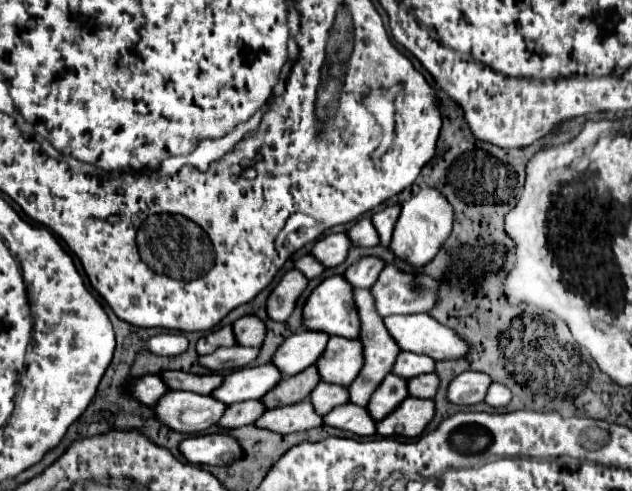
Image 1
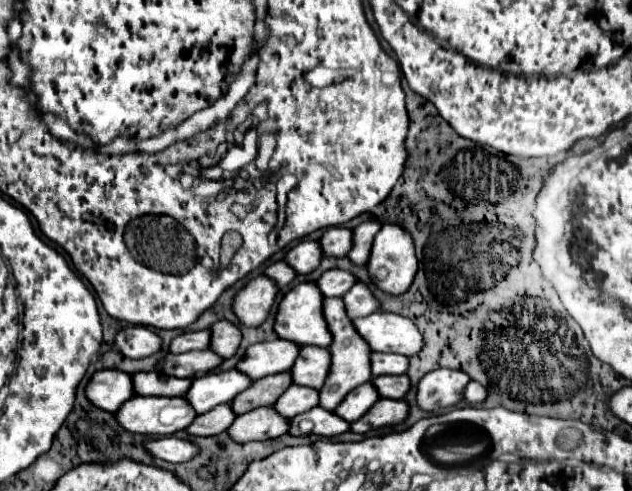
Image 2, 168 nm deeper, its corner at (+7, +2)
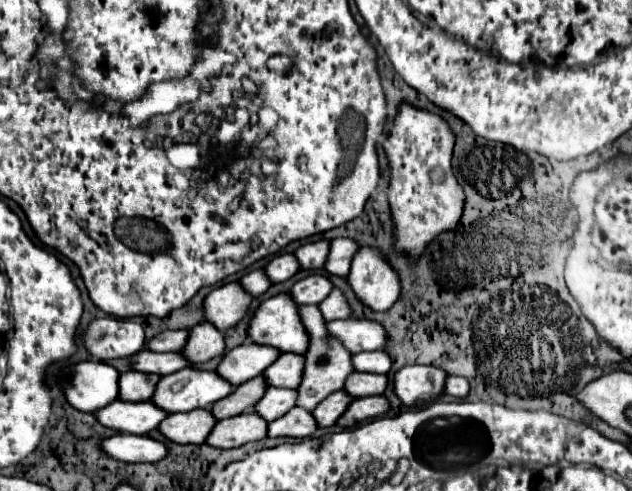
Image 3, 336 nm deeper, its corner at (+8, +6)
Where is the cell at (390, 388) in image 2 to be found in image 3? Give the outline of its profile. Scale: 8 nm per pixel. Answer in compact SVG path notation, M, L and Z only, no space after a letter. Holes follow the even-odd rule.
M356 373L350 375L346 381L346 391L352 397L368 397L368 395L382 395L388 387L388 377L378 373Z

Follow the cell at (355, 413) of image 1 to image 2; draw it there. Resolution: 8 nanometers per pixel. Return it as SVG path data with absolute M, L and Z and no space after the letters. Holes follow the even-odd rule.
M313 407L313 409L309 409L289 421L289 425L291 425L289 435L299 435L297 423L303 419L311 419L315 423L313 433L321 435L321 437L335 437L335 435L341 435L349 429L349 423L343 421L341 417L337 417L333 411L321 411L321 407Z

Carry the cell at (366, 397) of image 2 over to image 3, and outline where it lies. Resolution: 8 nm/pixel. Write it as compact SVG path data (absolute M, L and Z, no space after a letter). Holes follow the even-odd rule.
M344 389L328 395L328 397L312 411L312 415L316 417L318 427L330 427L330 425L334 425L334 423L344 415L344 411L348 409L350 401L352 401L352 395L348 395Z

